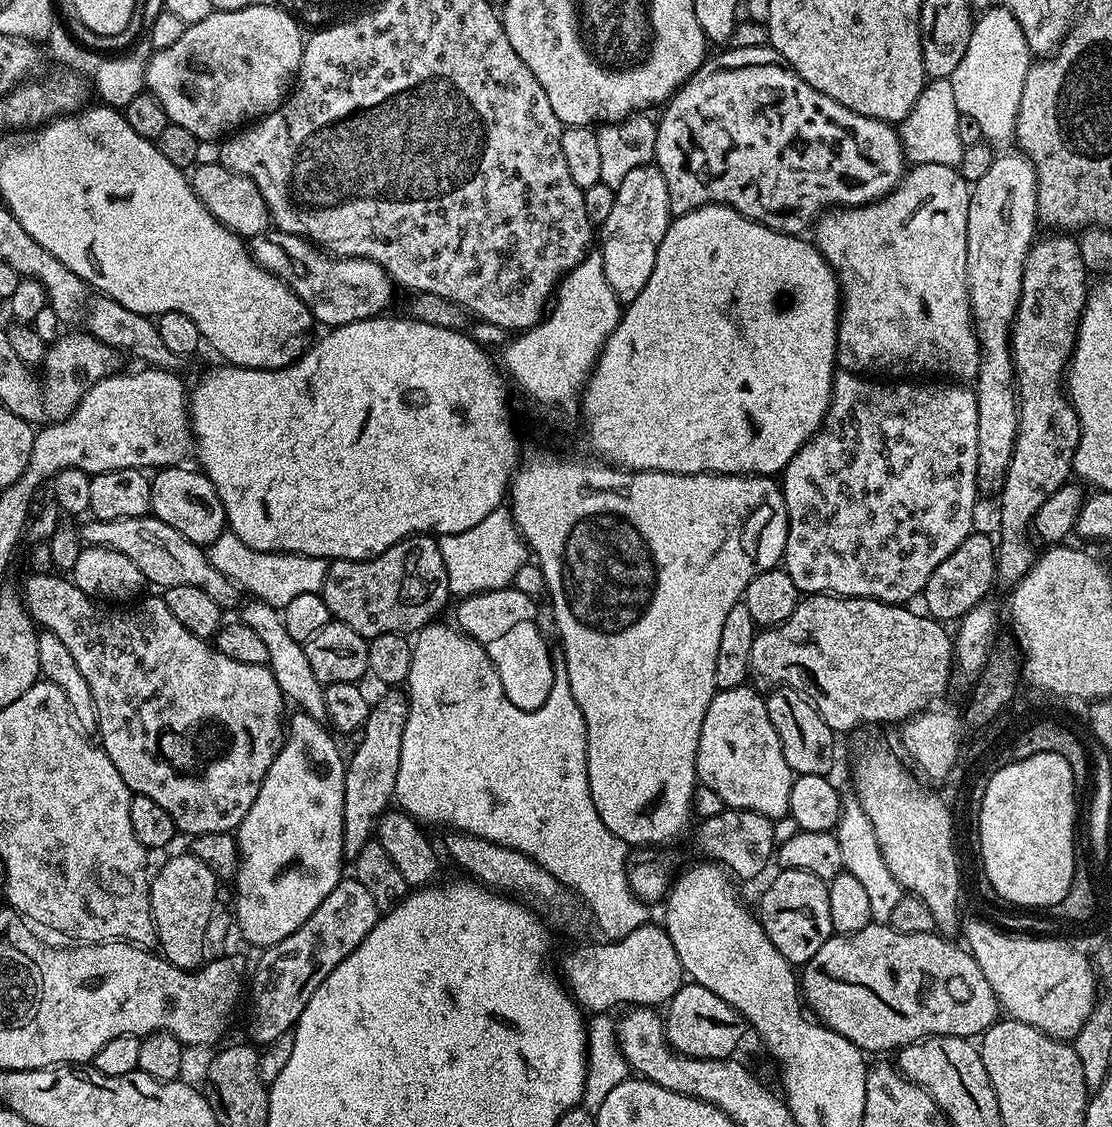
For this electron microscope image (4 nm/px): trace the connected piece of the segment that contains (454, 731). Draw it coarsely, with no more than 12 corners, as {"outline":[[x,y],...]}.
{"outline":[[415,633],[395,803],[526,854],[611,942],[649,923],[570,682],[520,710]]}

